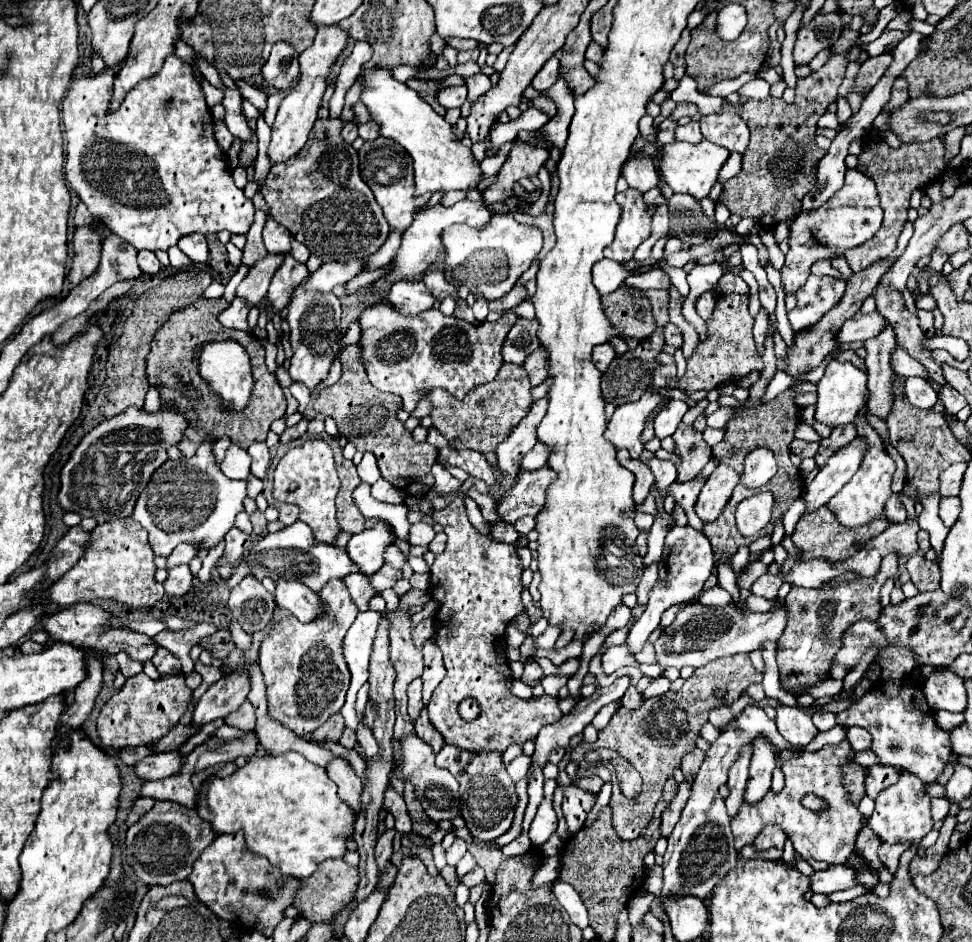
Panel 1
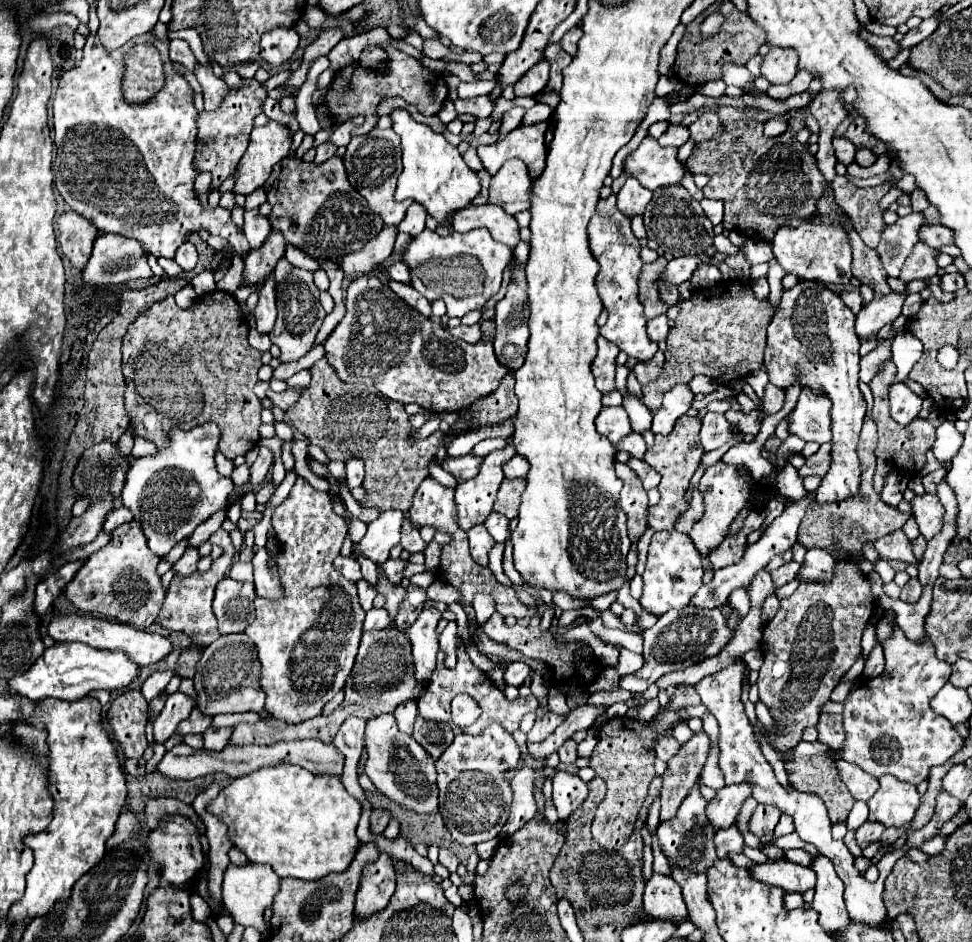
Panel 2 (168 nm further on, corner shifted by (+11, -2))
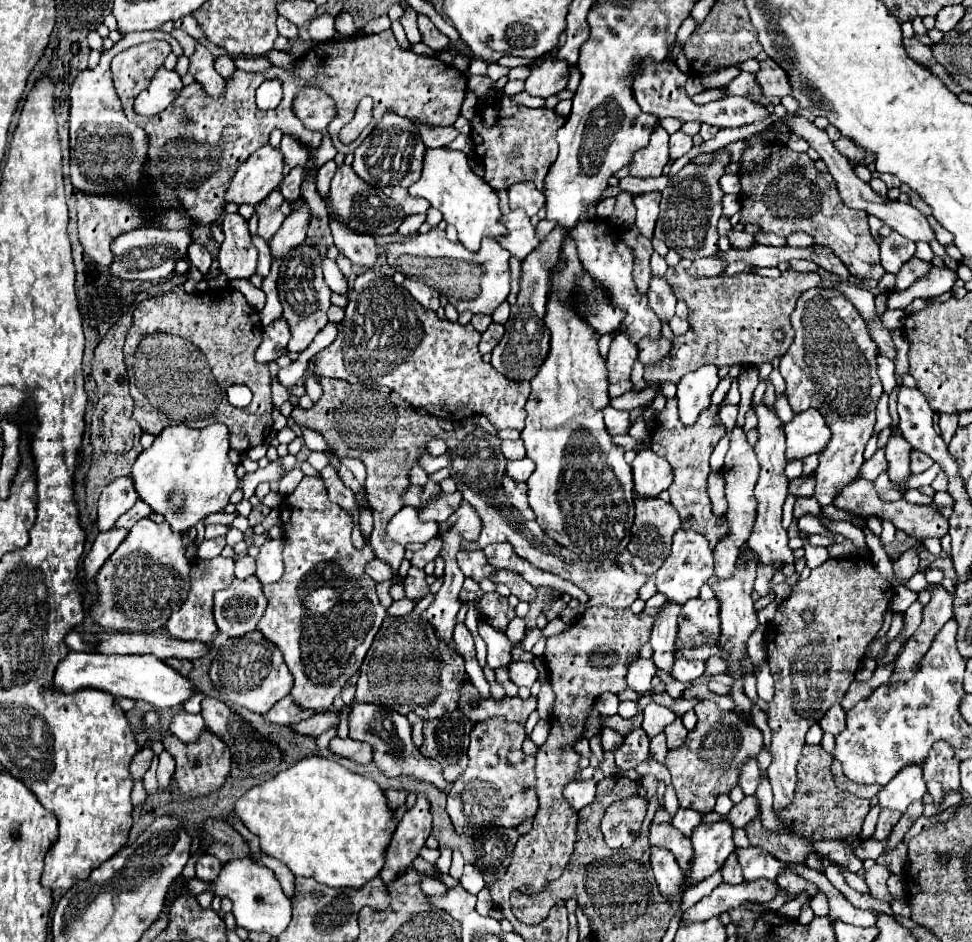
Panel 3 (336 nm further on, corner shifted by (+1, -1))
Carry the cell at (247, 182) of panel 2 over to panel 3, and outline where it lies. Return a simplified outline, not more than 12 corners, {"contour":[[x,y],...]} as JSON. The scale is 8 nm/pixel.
{"contour":[[257,149],[233,175],[225,201],[259,205],[283,175],[283,155]]}

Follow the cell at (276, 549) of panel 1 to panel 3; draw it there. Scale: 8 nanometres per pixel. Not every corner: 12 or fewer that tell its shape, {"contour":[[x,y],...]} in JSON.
{"contour":[[381,559],[367,565],[367,573],[377,583],[393,579],[391,565]]}

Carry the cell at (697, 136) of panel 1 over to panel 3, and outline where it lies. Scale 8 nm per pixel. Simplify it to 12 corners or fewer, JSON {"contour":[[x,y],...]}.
{"contour":[[683,131],[671,135],[669,159],[677,161],[693,147]]}

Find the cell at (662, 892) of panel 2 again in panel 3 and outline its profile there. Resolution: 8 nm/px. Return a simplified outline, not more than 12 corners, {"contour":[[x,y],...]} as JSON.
{"contour":[[651,845],[649,861],[665,897],[683,895],[683,871],[673,853]]}

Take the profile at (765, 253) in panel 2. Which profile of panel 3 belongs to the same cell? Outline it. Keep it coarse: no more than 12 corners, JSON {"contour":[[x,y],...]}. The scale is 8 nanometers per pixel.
{"contour":[[807,233],[789,235],[793,247],[811,247],[815,241]]}

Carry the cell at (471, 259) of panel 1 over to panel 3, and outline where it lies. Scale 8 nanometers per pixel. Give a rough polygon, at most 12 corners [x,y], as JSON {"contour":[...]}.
{"contour":[[431,229],[391,241],[387,263],[445,295],[493,315],[509,295],[509,257],[479,253]]}

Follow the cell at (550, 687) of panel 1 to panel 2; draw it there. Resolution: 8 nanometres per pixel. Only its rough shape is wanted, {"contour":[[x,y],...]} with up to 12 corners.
{"contour":[[719,608],[669,610],[643,632],[645,664],[619,688],[719,654],[731,630]]}

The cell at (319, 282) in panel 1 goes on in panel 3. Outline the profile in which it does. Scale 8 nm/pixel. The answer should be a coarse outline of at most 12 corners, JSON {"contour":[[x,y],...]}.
{"contour":[[427,213],[407,215],[397,235],[415,235]]}

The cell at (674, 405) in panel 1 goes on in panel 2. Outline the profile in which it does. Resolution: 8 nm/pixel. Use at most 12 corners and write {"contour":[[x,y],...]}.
{"contour":[[675,386],[653,416],[651,432],[669,434],[691,408],[689,386]]}

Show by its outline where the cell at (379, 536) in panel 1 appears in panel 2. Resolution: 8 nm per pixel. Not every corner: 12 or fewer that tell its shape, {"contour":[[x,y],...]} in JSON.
{"contour":[[385,510],[353,544],[353,558],[379,564],[399,542],[401,510]]}

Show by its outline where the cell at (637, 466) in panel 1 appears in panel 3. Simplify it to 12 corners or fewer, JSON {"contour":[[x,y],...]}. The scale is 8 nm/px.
{"contour":[[635,497],[627,549],[633,569],[655,575],[681,517],[671,503]]}

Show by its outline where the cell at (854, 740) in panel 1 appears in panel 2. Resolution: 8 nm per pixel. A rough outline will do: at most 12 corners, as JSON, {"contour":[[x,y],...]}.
{"contour":[[821,714],[819,742],[843,746],[841,714]]}

